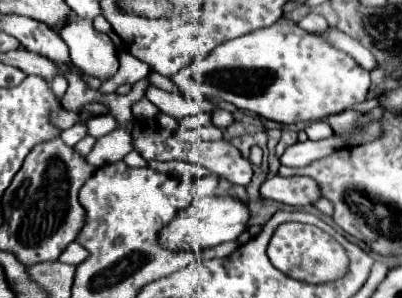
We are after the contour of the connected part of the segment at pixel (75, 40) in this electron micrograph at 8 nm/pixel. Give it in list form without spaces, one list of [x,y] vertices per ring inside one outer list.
[[[81,17],[57,29],[57,33],[67,43],[73,65],[101,81],[113,79],[119,69],[119,57],[117,47],[109,39],[109,35],[99,33],[91,21]]]

